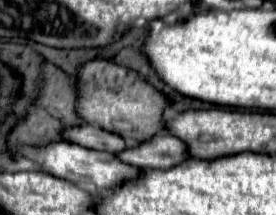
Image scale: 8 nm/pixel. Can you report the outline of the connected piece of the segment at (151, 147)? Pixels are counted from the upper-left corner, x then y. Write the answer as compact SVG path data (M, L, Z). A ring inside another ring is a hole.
M158 134L152 138L152 142L136 144L130 150L118 154L118 158L140 168L168 170L178 166L180 162L186 162L190 154L188 154L188 146L180 138L172 134Z

